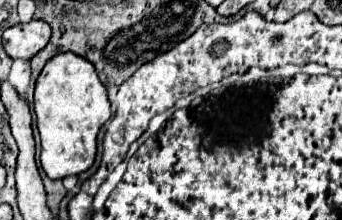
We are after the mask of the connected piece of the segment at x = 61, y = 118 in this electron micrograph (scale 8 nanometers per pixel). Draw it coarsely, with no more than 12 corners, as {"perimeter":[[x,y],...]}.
{"perimeter":[[54,55],[36,81],[50,179],[96,159],[112,113],[90,61]]}

